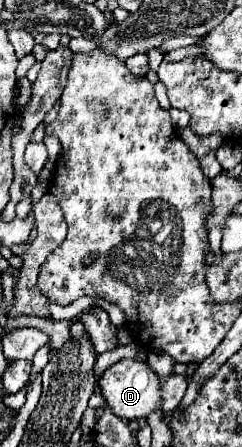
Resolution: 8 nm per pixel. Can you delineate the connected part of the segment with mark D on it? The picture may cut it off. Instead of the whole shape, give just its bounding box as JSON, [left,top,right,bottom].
[97,359,161,419]

